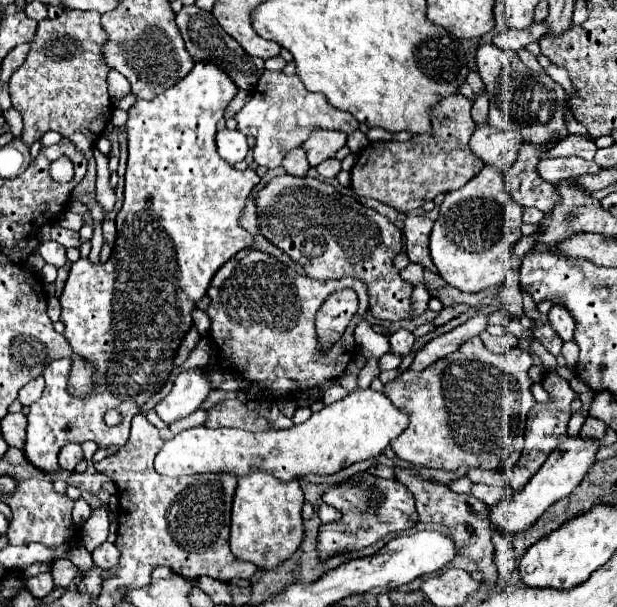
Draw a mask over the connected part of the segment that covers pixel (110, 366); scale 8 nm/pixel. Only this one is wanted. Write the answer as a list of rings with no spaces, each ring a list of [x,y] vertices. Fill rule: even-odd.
[[[196,62],[196,66],[190,70],[190,74],[180,80],[176,86],[156,94],[154,98],[150,100],[136,100],[134,106],[128,110],[128,122],[126,122],[126,132],[128,132],[128,168],[126,168],[126,190],[124,190],[124,204],[122,204],[122,210],[118,212],[116,216],[116,226],[118,226],[118,236],[116,236],[116,244],[114,244],[114,250],[110,254],[110,258],[106,262],[90,262],[88,258],[80,258],[78,262],[72,264],[70,268],[70,276],[68,276],[68,282],[64,286],[64,292],[60,296],[60,304],[62,304],[62,314],[60,314],[60,320],[64,322],[66,330],[64,330],[64,338],[70,342],[72,350],[76,356],[80,358],[86,358],[92,368],[94,368],[94,376],[92,376],[92,382],[94,382],[94,390],[90,396],[86,398],[76,398],[68,392],[68,374],[70,374],[70,364],[72,360],[70,358],[62,358],[62,360],[54,360],[46,366],[46,370],[42,372],[44,380],[46,380],[46,388],[44,388],[44,394],[40,396],[40,400],[36,400],[32,406],[30,406],[30,412],[28,412],[28,438],[26,438],[26,446],[24,446],[24,454],[28,456],[28,460],[40,468],[40,470],[46,470],[46,472],[52,472],[52,470],[58,470],[58,452],[62,446],[70,444],[70,442],[76,442],[76,444],[82,444],[86,440],[94,440],[98,444],[98,448],[110,448],[110,446],[116,446],[116,448],[122,448],[126,442],[128,442],[128,434],[130,434],[130,420],[140,412],[140,408],[154,396],[160,392],[160,388],[166,384],[168,376],[172,374],[174,370],[174,356],[186,336],[186,332],[192,328],[194,324],[194,318],[192,318],[192,312],[196,310],[196,304],[206,296],[206,290],[216,274],[216,270],[226,264],[234,254],[238,254],[240,250],[244,248],[250,248],[252,242],[254,242],[254,236],[244,230],[240,226],[240,218],[244,214],[244,206],[246,206],[246,200],[252,192],[252,188],[260,182],[258,174],[254,170],[236,170],[234,166],[226,164],[218,152],[216,152],[216,144],[214,144],[214,138],[216,138],[216,124],[218,120],[224,116],[224,110],[228,106],[228,102],[236,96],[238,88],[232,84],[232,80],[220,70],[216,68],[216,64],[210,64],[210,62]],[[108,410],[118,410],[122,414],[122,422],[118,426],[108,426],[104,422],[104,414]]]

